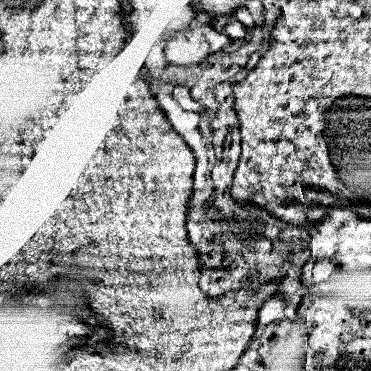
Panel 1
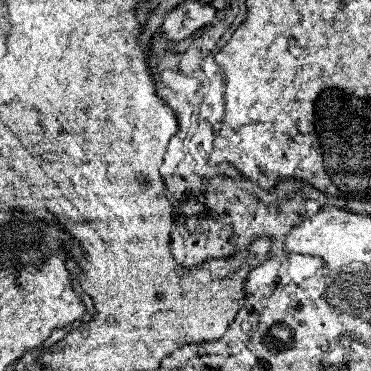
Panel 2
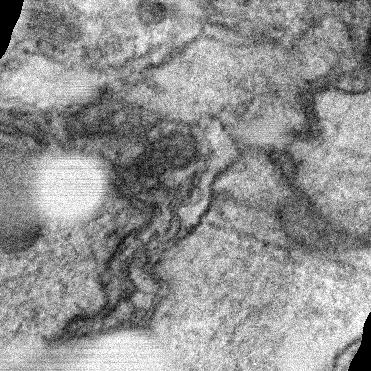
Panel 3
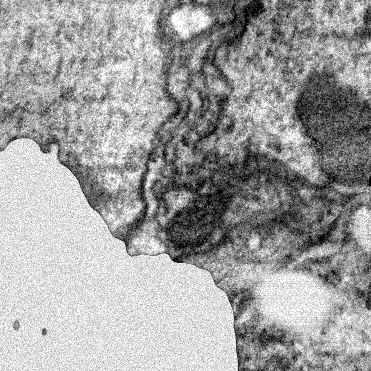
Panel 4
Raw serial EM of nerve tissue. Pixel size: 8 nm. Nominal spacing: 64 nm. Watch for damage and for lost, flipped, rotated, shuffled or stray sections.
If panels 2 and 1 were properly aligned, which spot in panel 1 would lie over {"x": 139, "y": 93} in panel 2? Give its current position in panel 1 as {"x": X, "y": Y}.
{"x": 157, "y": 117}

